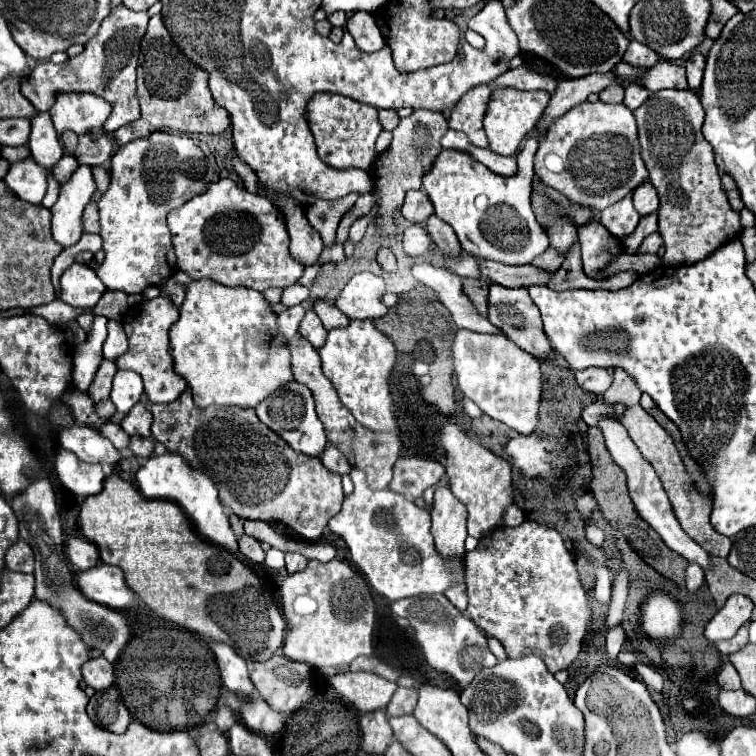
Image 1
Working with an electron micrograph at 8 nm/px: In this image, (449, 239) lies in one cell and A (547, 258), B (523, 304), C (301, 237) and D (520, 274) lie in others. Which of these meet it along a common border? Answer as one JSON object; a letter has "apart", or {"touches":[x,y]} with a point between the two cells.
{"A":"apart","B":"apart","C":"apart","D":"apart"}

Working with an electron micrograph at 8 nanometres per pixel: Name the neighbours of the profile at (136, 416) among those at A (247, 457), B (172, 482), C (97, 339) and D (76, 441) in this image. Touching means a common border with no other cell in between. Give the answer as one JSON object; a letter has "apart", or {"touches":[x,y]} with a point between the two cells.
{"A":{"touches":[151,418]},"B":"apart","C":"apart","D":"apart"}

